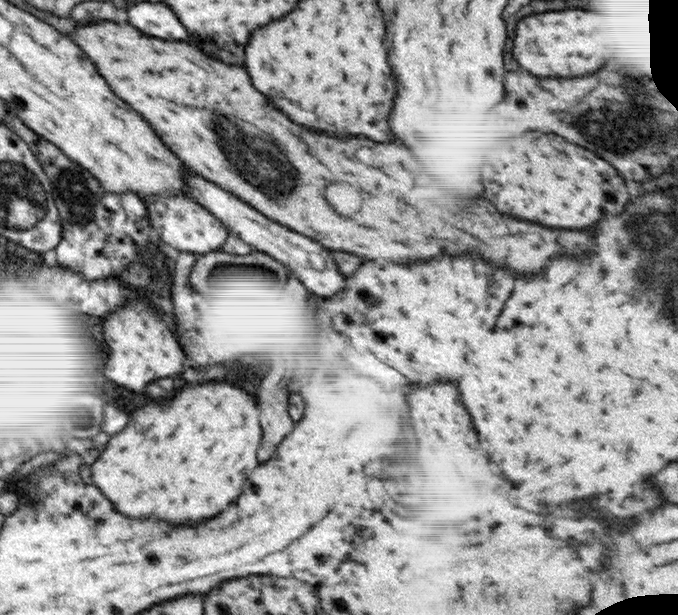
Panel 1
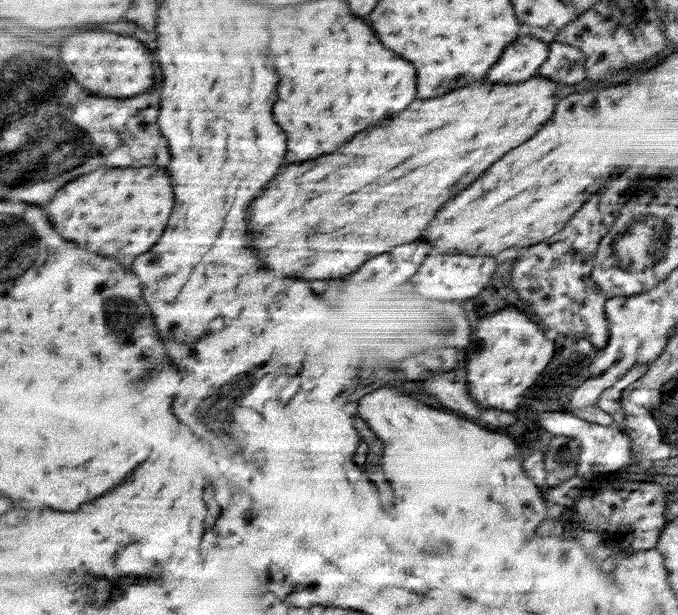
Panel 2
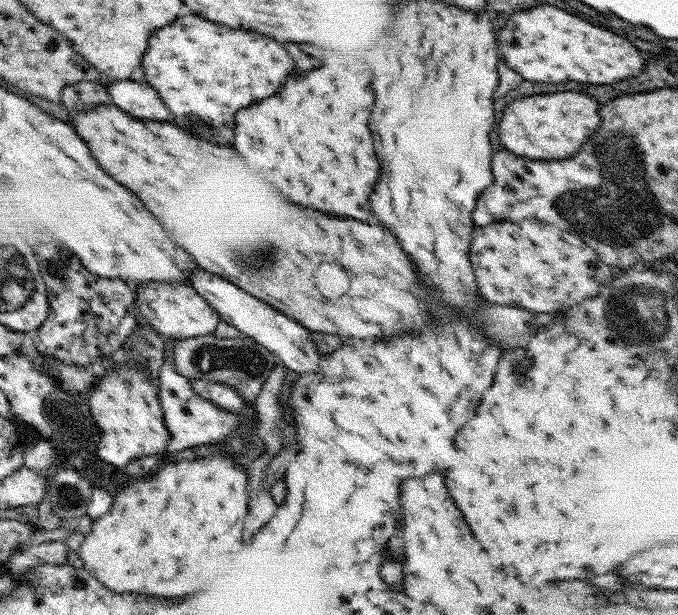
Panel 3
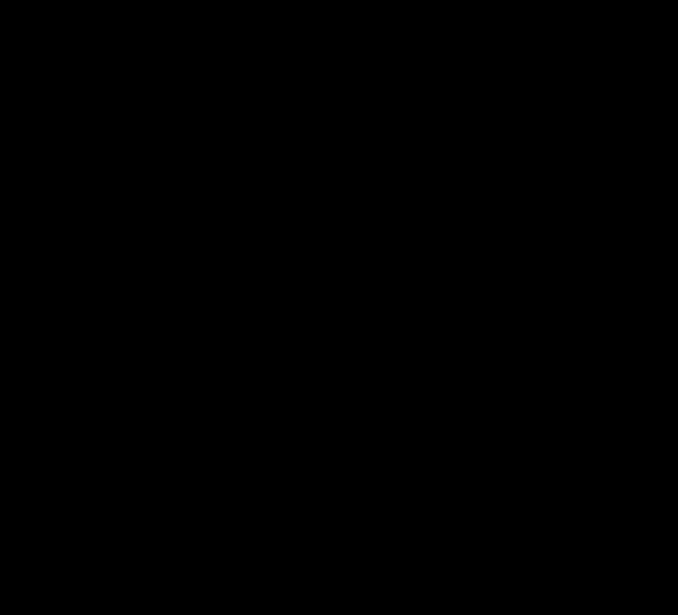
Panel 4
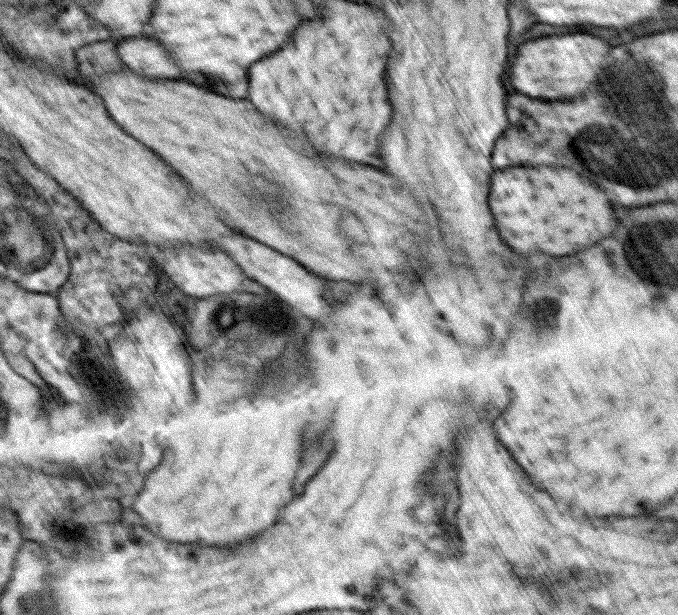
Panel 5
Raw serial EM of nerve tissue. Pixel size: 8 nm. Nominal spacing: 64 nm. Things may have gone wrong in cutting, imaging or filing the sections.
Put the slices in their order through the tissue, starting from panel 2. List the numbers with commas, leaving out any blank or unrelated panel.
2, 5, 3, 1

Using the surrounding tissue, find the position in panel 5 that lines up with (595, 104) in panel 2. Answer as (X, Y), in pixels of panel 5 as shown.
(67, 101)

